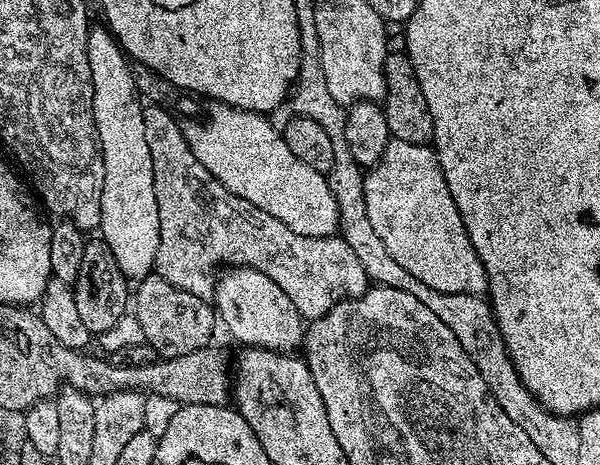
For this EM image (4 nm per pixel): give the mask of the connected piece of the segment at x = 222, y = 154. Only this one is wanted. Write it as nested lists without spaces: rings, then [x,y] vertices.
[[[221,103],[207,104],[206,118],[203,121],[185,122],[184,132],[188,147],[192,147],[192,155],[204,163],[204,167],[232,195],[260,207],[260,211],[268,211],[272,219],[280,219],[296,235],[305,237],[333,237],[339,232],[338,207],[336,195],[332,195],[327,174],[316,171],[307,163],[292,155],[283,134],[272,127],[269,116],[233,109],[230,105]]]

